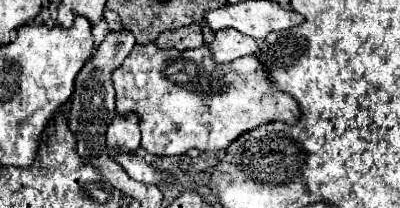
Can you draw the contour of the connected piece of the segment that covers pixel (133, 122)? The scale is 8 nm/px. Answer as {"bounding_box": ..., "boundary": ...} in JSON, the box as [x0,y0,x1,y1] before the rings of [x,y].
{"bounding_box":[106,114,140,152],"boundary":[[[136,114],[114,118],[106,130],[106,148],[120,152],[136,152],[140,146],[140,128]]]}

